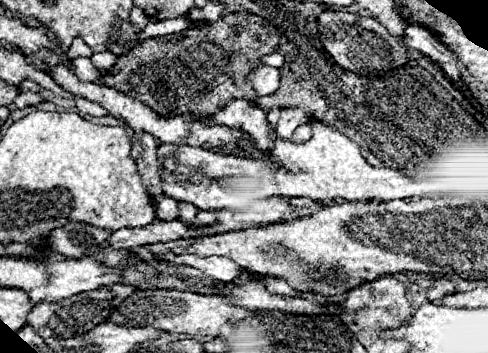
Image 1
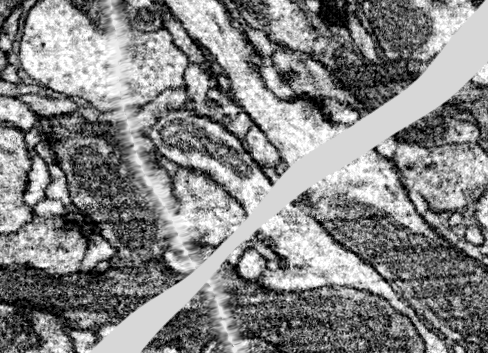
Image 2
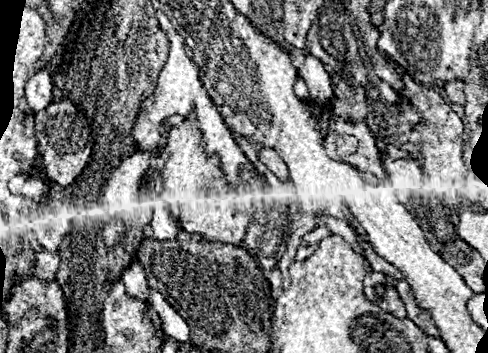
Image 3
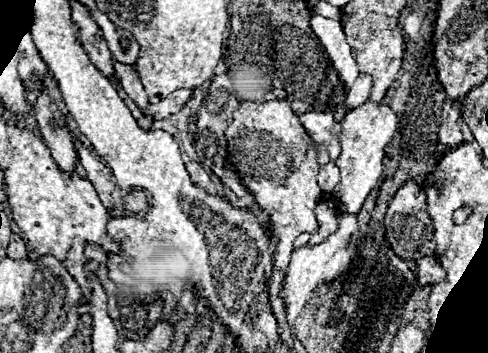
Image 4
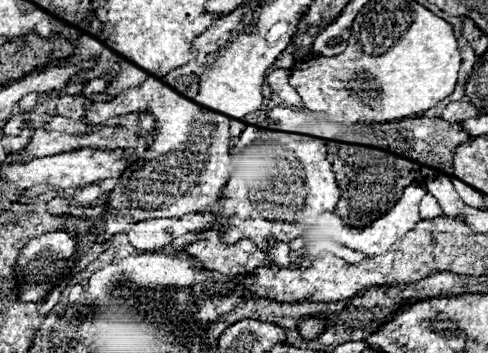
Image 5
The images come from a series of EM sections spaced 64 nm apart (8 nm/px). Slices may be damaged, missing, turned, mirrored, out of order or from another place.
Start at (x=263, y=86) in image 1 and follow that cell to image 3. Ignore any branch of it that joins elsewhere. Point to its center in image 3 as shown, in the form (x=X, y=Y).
(x=163, y=225)

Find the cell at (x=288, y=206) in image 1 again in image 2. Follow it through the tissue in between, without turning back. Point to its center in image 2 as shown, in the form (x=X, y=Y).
(x=261, y=151)

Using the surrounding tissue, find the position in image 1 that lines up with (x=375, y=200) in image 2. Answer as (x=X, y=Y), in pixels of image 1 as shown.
(x=344, y=252)

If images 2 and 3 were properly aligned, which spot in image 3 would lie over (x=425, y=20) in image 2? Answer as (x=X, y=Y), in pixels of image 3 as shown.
(x=420, y=15)

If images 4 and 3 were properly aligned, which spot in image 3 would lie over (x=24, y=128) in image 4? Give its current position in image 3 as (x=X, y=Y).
(x=466, y=212)

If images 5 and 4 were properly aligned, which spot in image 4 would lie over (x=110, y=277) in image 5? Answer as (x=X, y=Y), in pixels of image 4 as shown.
(x=303, y=340)

